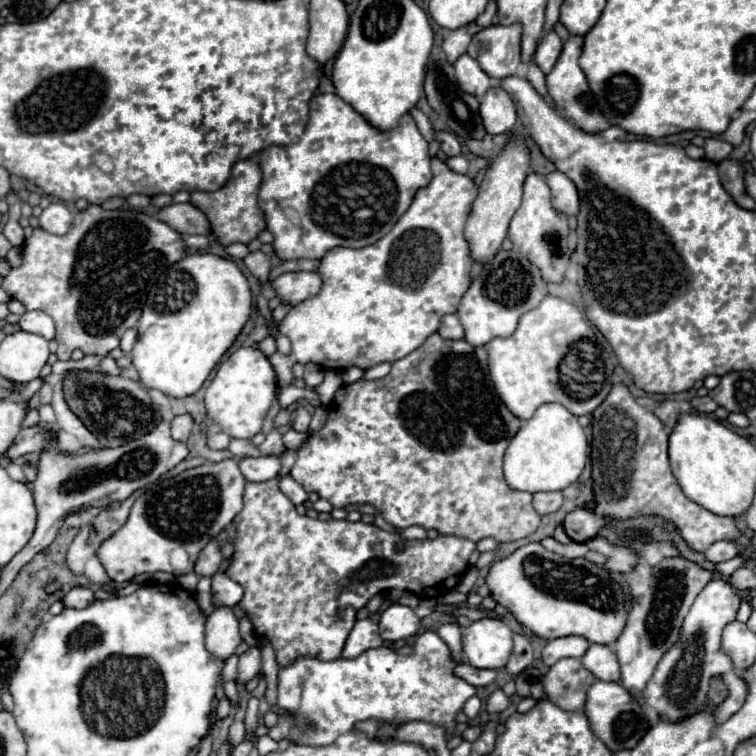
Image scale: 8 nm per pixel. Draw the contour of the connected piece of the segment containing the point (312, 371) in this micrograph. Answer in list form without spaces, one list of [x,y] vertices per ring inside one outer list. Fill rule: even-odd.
[[[308,363],[306,365],[306,375],[304,375],[304,381],[308,387],[318,387],[324,379],[324,369],[318,367],[316,363]]]

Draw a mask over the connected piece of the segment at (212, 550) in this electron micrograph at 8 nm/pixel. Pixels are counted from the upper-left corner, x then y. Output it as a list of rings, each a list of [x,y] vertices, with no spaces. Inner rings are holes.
[[[210,539],[210,543],[200,551],[200,555],[196,559],[194,571],[200,577],[212,577],[220,569],[220,563],[222,563],[222,553],[220,553],[218,541]]]

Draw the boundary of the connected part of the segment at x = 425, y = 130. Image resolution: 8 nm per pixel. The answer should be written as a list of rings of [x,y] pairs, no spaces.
[[[414,111],[414,119],[416,119],[416,125],[420,129],[420,133],[424,135],[424,139],[430,143],[434,139],[434,131],[432,131],[432,125],[428,121],[428,117],[422,113],[422,111]]]

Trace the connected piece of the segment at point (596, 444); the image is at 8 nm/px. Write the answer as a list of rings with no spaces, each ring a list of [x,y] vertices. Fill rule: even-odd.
[[[612,387],[604,403],[592,413],[592,491],[594,509],[572,509],[562,525],[576,543],[594,539],[608,521],[630,519],[636,515],[656,515],[670,521],[692,551],[704,553],[716,541],[736,541],[742,533],[734,517],[718,517],[698,503],[684,497],[668,463],[668,433],[662,421],[634,401],[628,387]]]

